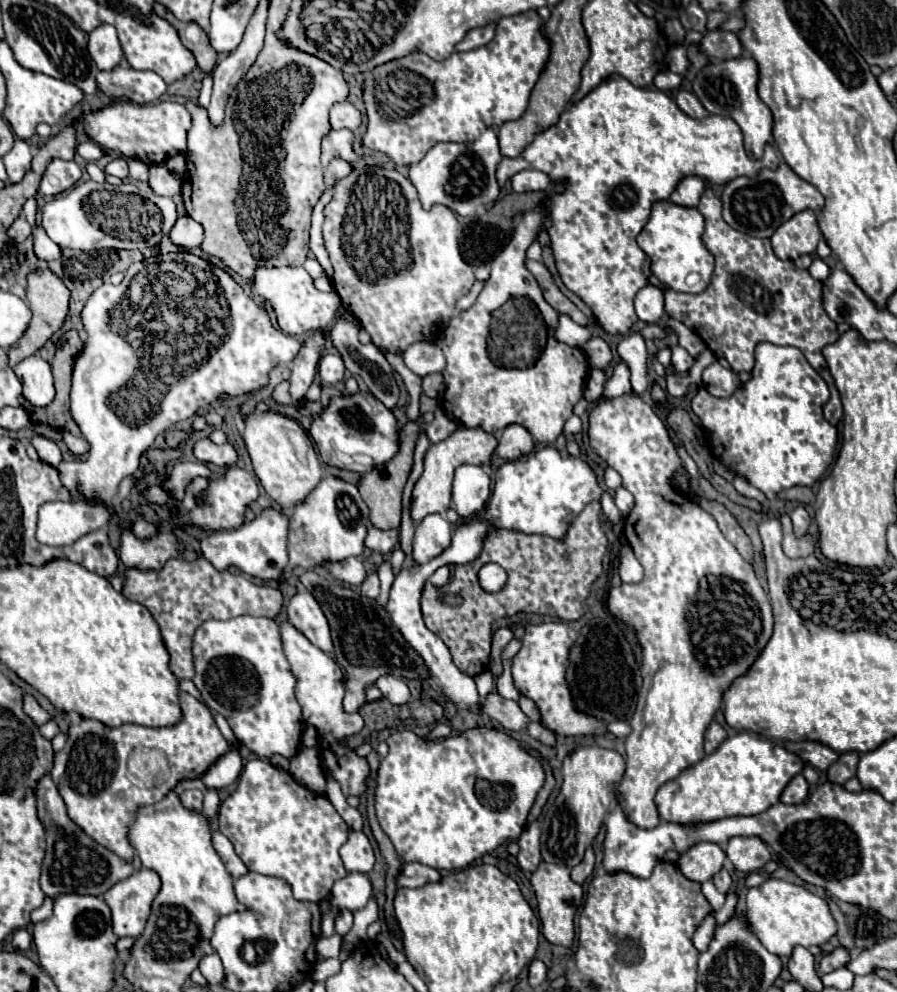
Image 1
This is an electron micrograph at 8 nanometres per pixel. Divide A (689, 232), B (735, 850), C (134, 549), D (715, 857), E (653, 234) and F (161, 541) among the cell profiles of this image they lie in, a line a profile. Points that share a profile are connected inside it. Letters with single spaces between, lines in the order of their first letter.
A E
B
C F
D

